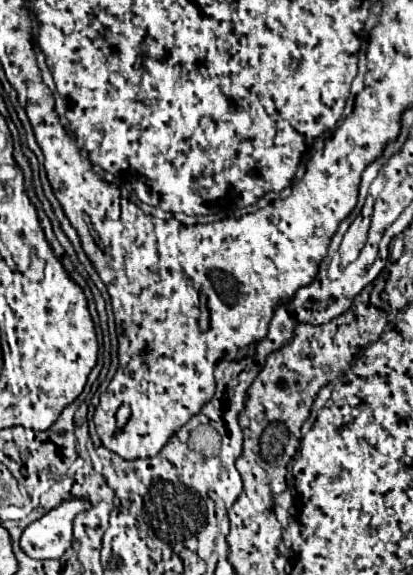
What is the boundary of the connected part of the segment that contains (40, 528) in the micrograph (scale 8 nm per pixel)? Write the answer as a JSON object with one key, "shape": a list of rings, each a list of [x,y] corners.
{"shape":[[[67,499],[57,509],[31,523],[21,535],[21,549],[33,559],[59,559],[71,547],[71,521],[89,503],[81,499]]]}

